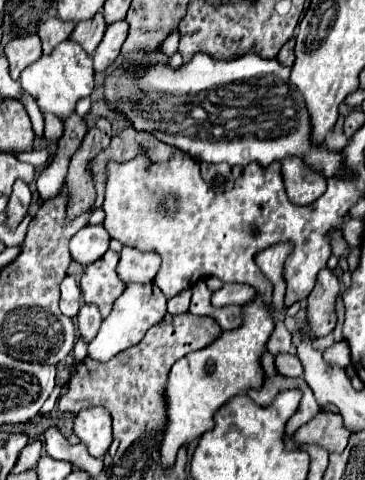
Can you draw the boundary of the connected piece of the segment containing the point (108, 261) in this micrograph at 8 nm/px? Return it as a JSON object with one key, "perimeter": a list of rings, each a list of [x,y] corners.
{"perimeter":[[[108,249],[104,257],[84,269],[84,275],[80,279],[84,303],[96,303],[100,307],[102,317],[108,315],[112,303],[116,301],[116,297],[120,297],[126,287],[124,281],[116,275],[116,261],[118,253]]]}

